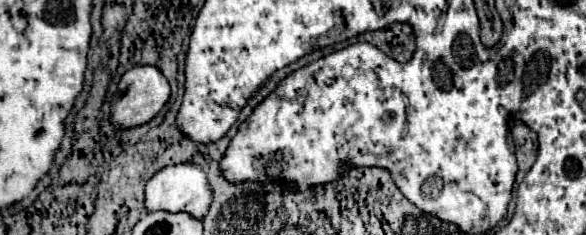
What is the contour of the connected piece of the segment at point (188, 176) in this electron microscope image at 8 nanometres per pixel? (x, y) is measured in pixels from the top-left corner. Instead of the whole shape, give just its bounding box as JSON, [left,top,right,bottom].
[146,163,212,217]

